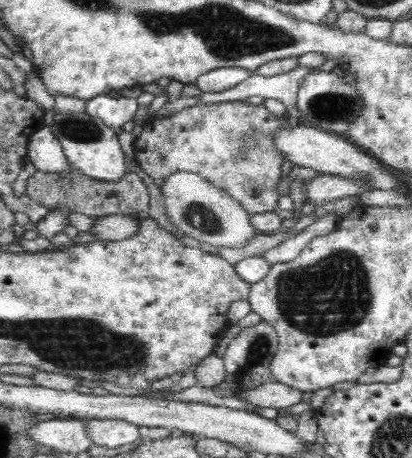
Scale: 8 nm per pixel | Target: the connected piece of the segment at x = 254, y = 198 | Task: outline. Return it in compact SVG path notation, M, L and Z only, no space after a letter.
M197 103L169 117L154 116L148 125L143 125L134 149L139 166L158 187L172 173L195 173L240 203L248 214L264 214L274 212L281 199L276 187L286 154L274 139L280 124L280 118L263 103Z

